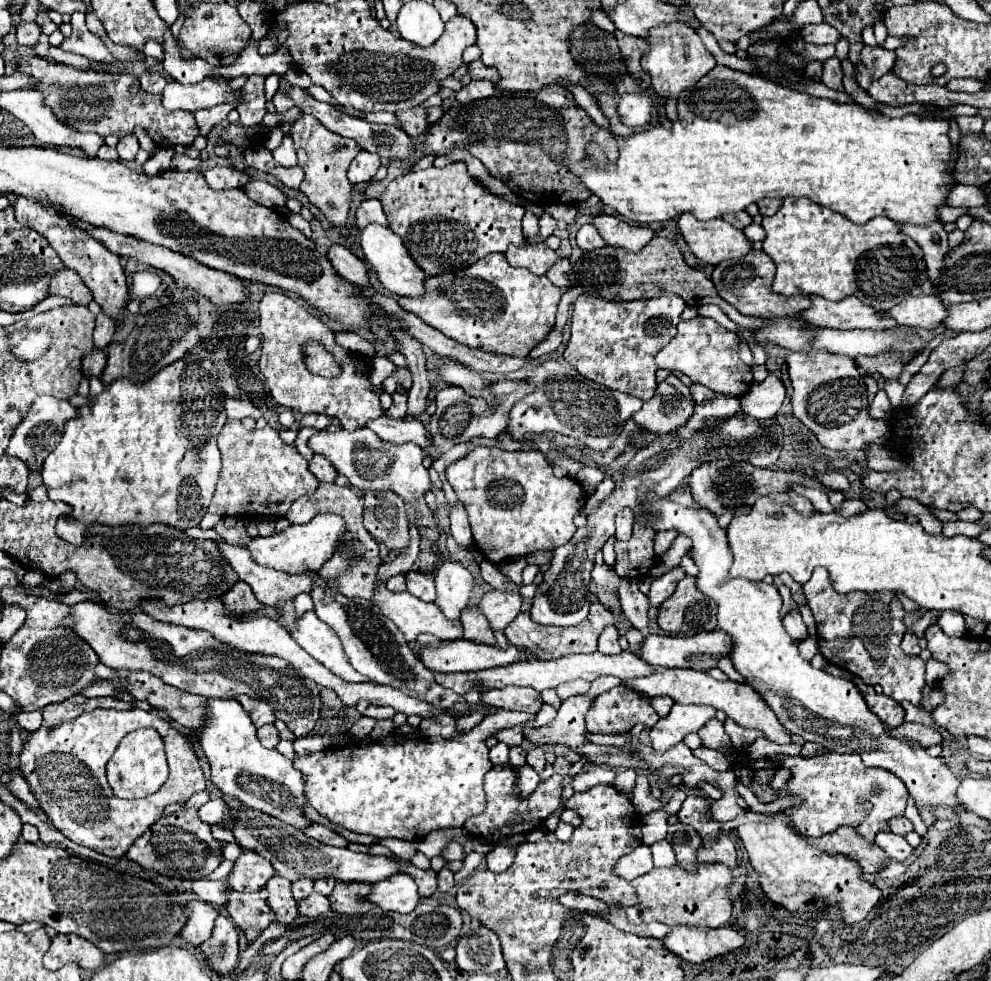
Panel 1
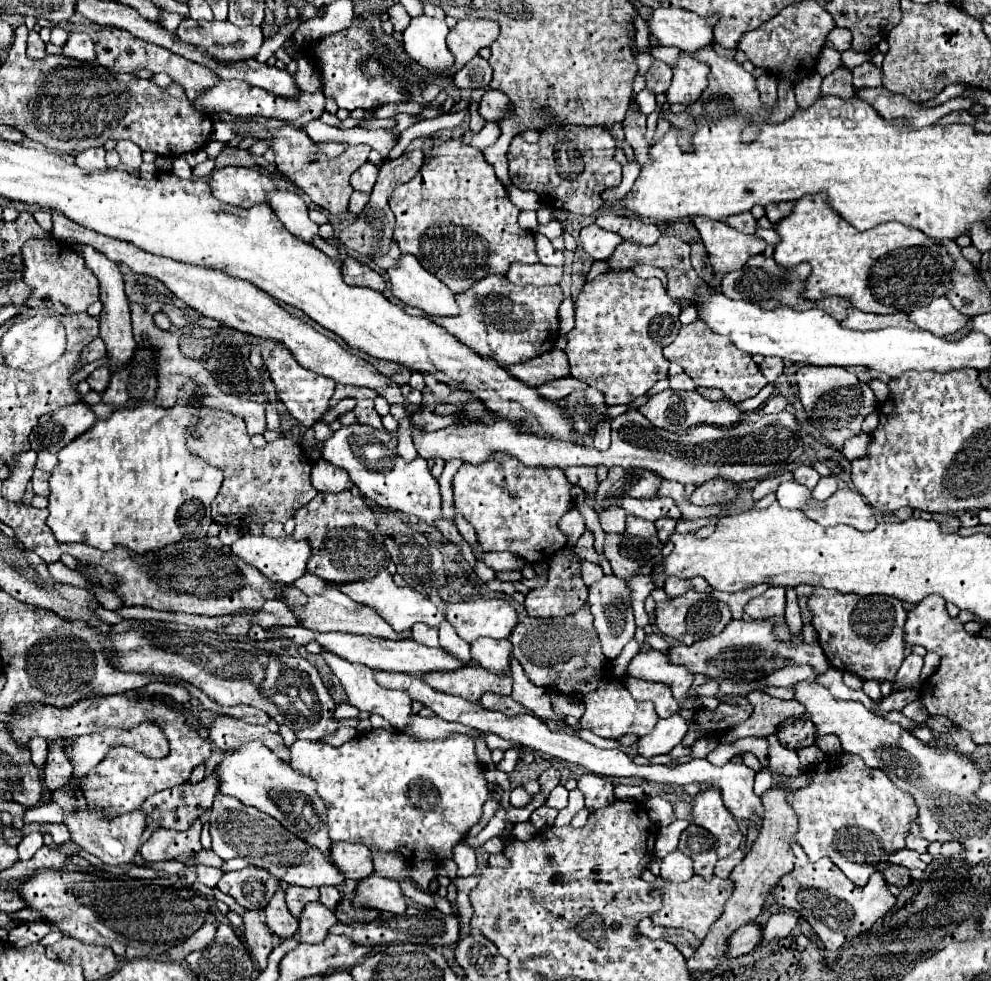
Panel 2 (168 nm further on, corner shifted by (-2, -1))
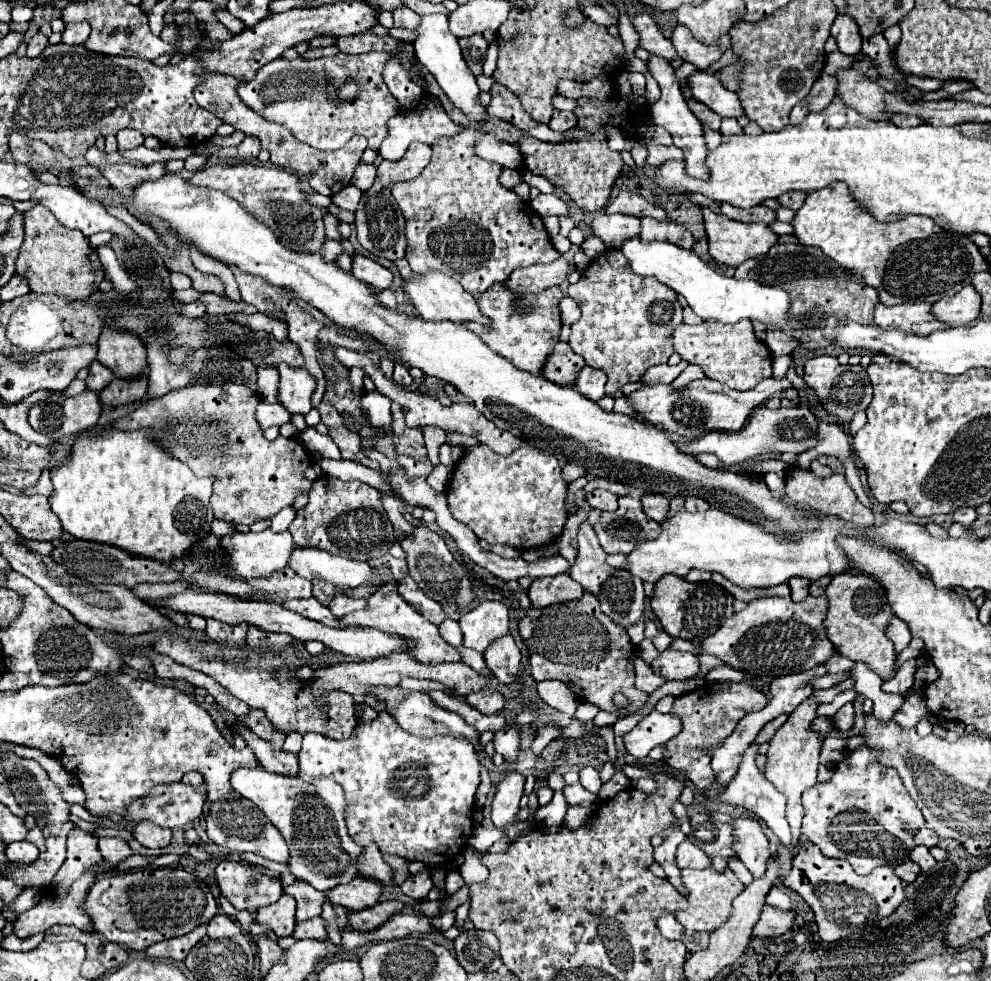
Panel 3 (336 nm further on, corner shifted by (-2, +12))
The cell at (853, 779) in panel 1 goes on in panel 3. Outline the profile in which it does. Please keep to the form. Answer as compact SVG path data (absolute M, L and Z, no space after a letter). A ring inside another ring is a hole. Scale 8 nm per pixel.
M861 746L849 752L837 766L835 776L803 792L803 834L821 848L827 858L847 860L859 876L873 868L901 864L915 848L915 830L923 826L921 810L911 800L899 774L877 760L875 750Z

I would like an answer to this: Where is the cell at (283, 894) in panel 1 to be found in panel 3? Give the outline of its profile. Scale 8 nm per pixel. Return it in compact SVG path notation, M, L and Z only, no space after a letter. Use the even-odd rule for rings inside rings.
M283 894L275 904L259 908L255 922L267 924L279 938L289 936L295 928L295 898Z

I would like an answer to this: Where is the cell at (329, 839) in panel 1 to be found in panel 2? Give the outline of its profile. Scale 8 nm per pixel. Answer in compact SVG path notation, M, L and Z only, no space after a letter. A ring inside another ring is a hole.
M333 841L331 843L331 857L343 869L343 875L353 881L361 881L363 877L371 875L373 861L371 851L359 843L347 841Z

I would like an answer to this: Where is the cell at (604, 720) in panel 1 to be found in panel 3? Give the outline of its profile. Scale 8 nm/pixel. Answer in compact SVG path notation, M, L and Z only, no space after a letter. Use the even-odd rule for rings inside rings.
M585 592L581 600L567 604L553 604L543 610L531 608L519 622L521 638L531 654L531 676L541 680L561 680L581 700L597 704L601 710L615 712L613 694L623 692L629 698L629 710L643 708L649 696L635 688L633 660L639 656L637 646L631 644L625 628L615 624L599 608L599 598Z

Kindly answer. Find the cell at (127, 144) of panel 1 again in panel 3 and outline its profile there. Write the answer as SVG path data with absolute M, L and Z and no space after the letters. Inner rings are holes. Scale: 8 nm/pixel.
M121 130L117 132L117 142L119 142L119 150L131 150L143 144L143 134L135 132L135 130Z

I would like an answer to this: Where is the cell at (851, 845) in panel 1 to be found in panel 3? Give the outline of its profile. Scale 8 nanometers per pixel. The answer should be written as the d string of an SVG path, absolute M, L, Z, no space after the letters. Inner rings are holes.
M911 860L895 866L895 874L897 874L903 882L907 882L907 884L911 884L911 882L919 876L919 872L921 872L921 868L919 868L915 862L911 862Z

